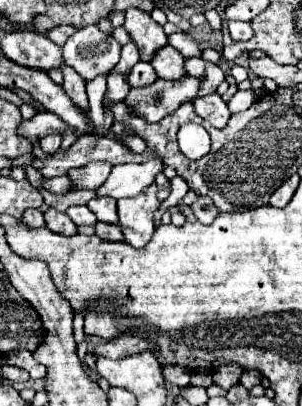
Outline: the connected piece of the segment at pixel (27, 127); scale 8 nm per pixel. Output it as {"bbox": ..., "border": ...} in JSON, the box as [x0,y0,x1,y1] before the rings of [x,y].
{"bbox":[20,110,68,154],"border":[[[44,110],[44,112],[38,112],[32,120],[24,120],[20,124],[20,134],[32,138],[34,150],[38,154],[38,142],[40,142],[40,138],[44,138],[48,134],[64,134],[66,128],[68,126],[58,116],[54,116],[52,112]]]}

